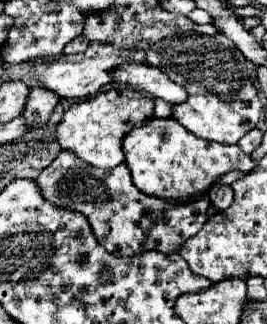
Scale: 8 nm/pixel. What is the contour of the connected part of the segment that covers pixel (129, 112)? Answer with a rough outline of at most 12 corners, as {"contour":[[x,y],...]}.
{"contour":[[110,89],[74,103],[58,143],[98,169],[124,163],[122,139],[154,119],[154,99]]}

